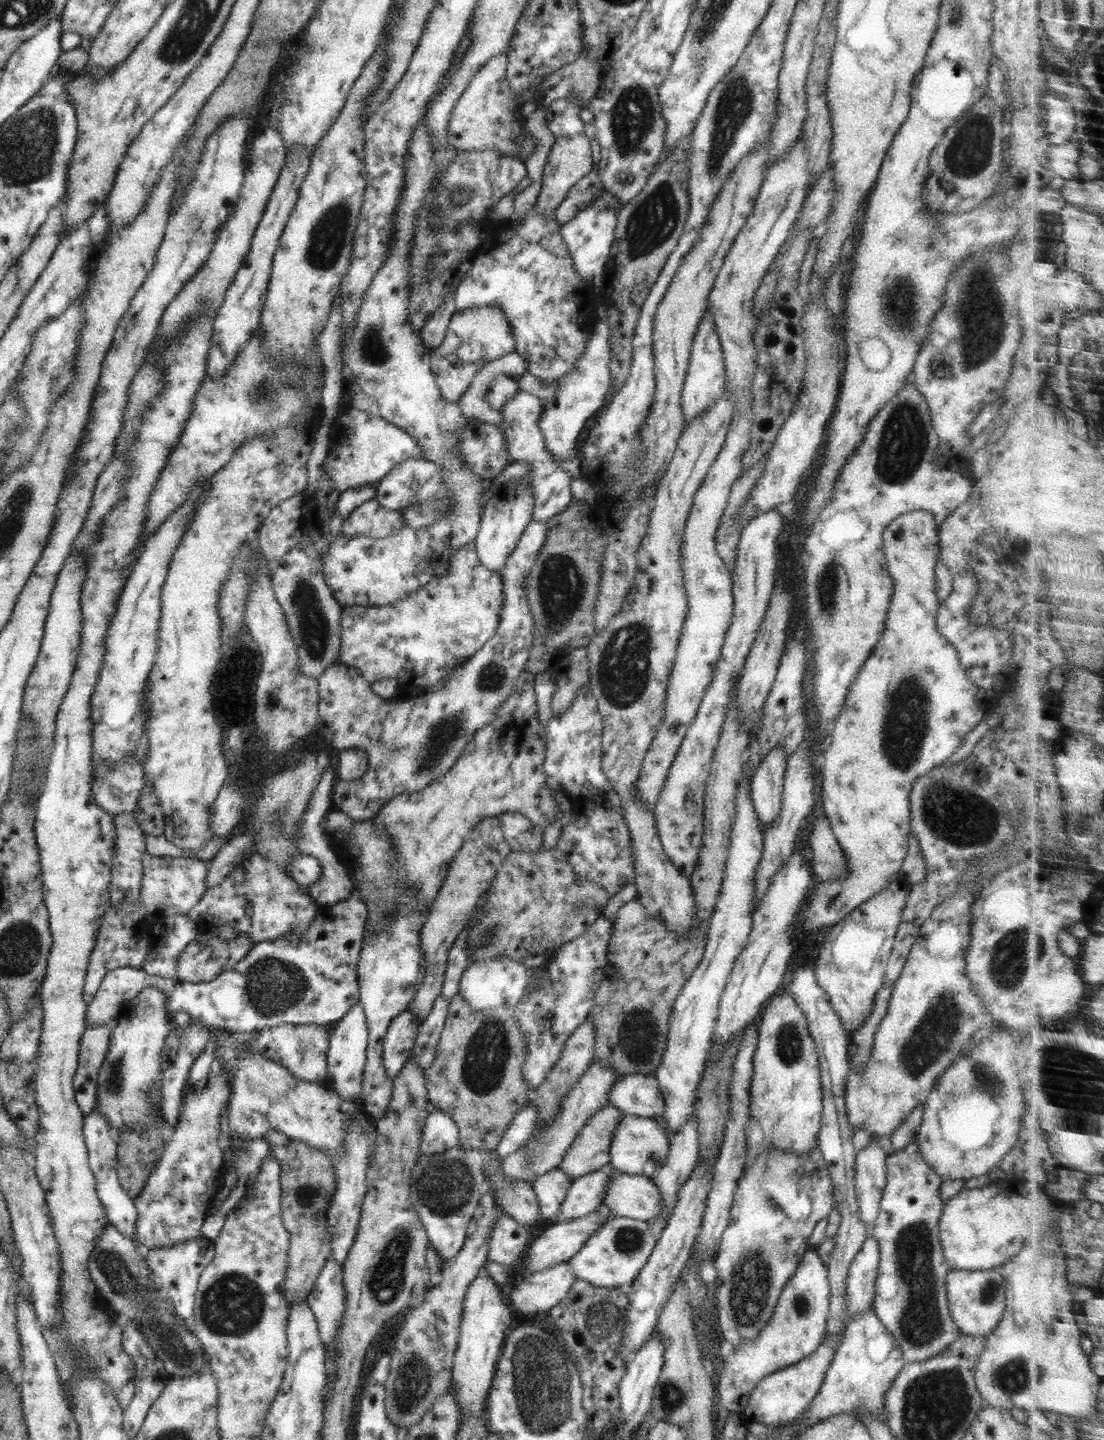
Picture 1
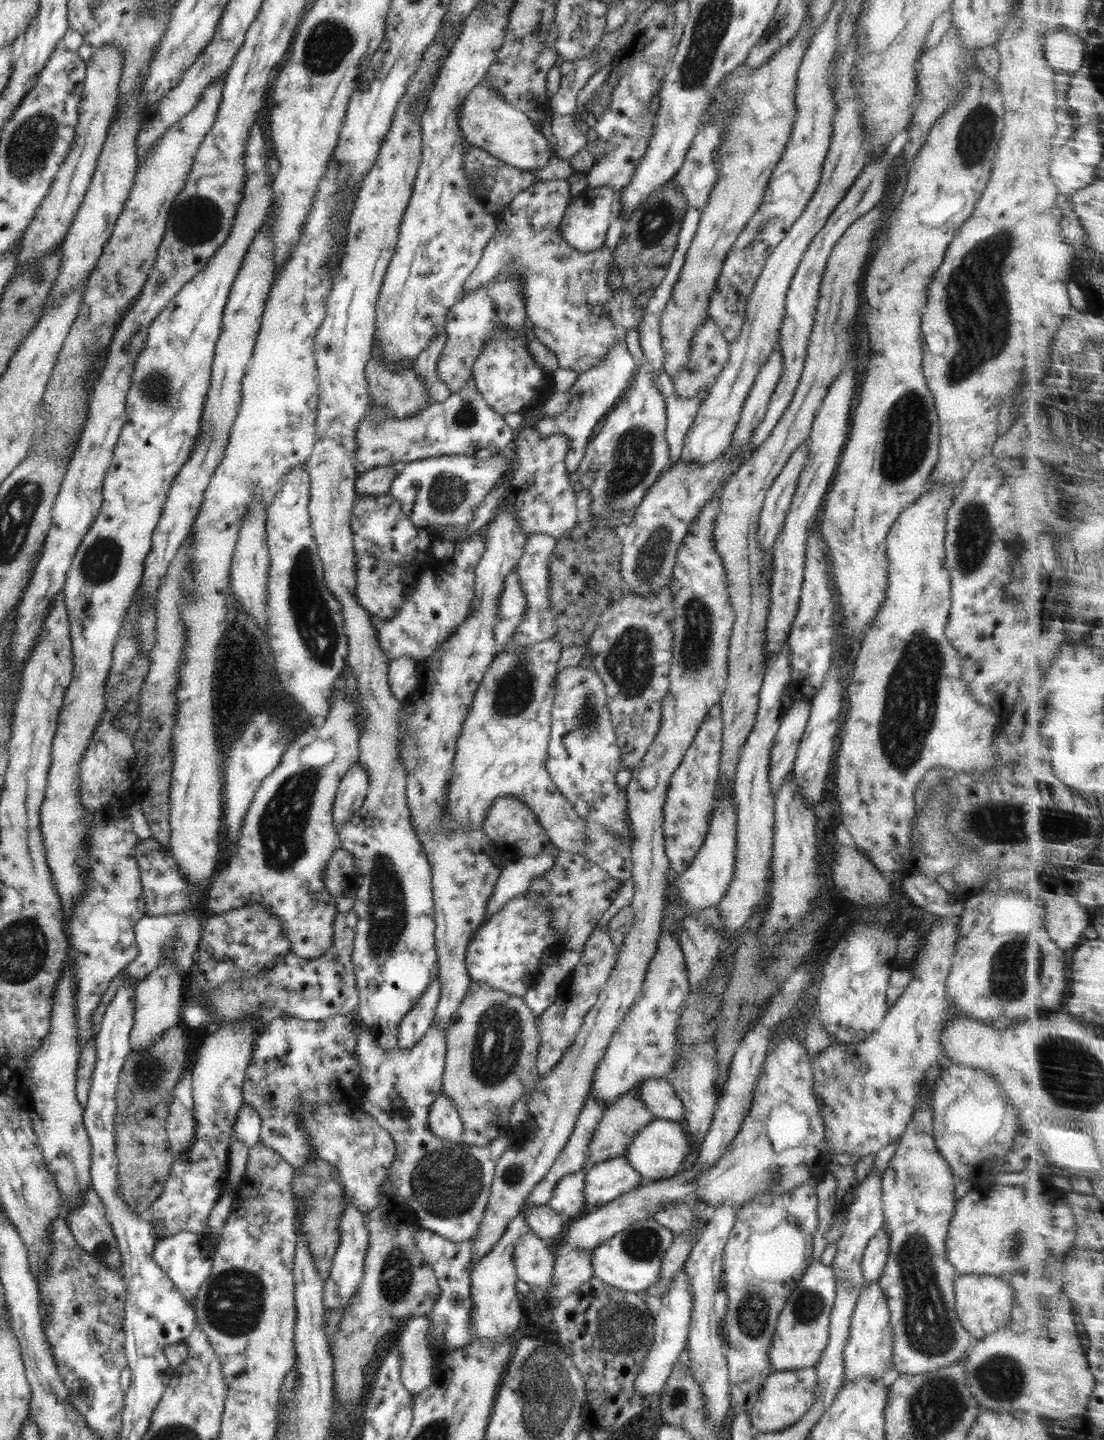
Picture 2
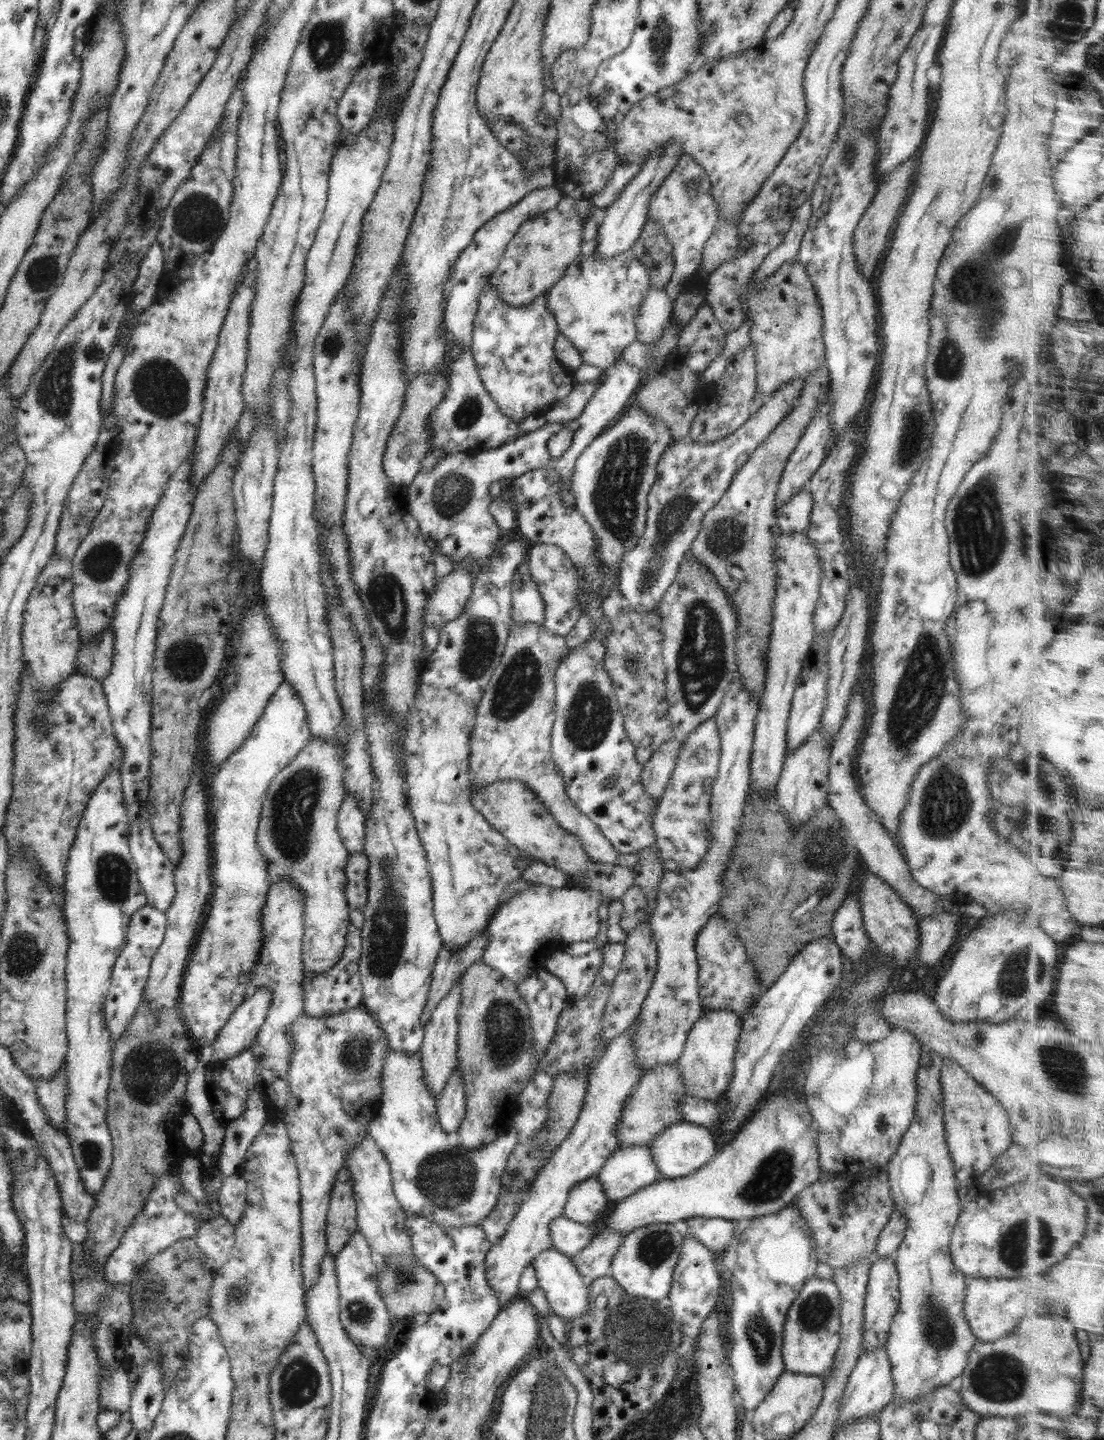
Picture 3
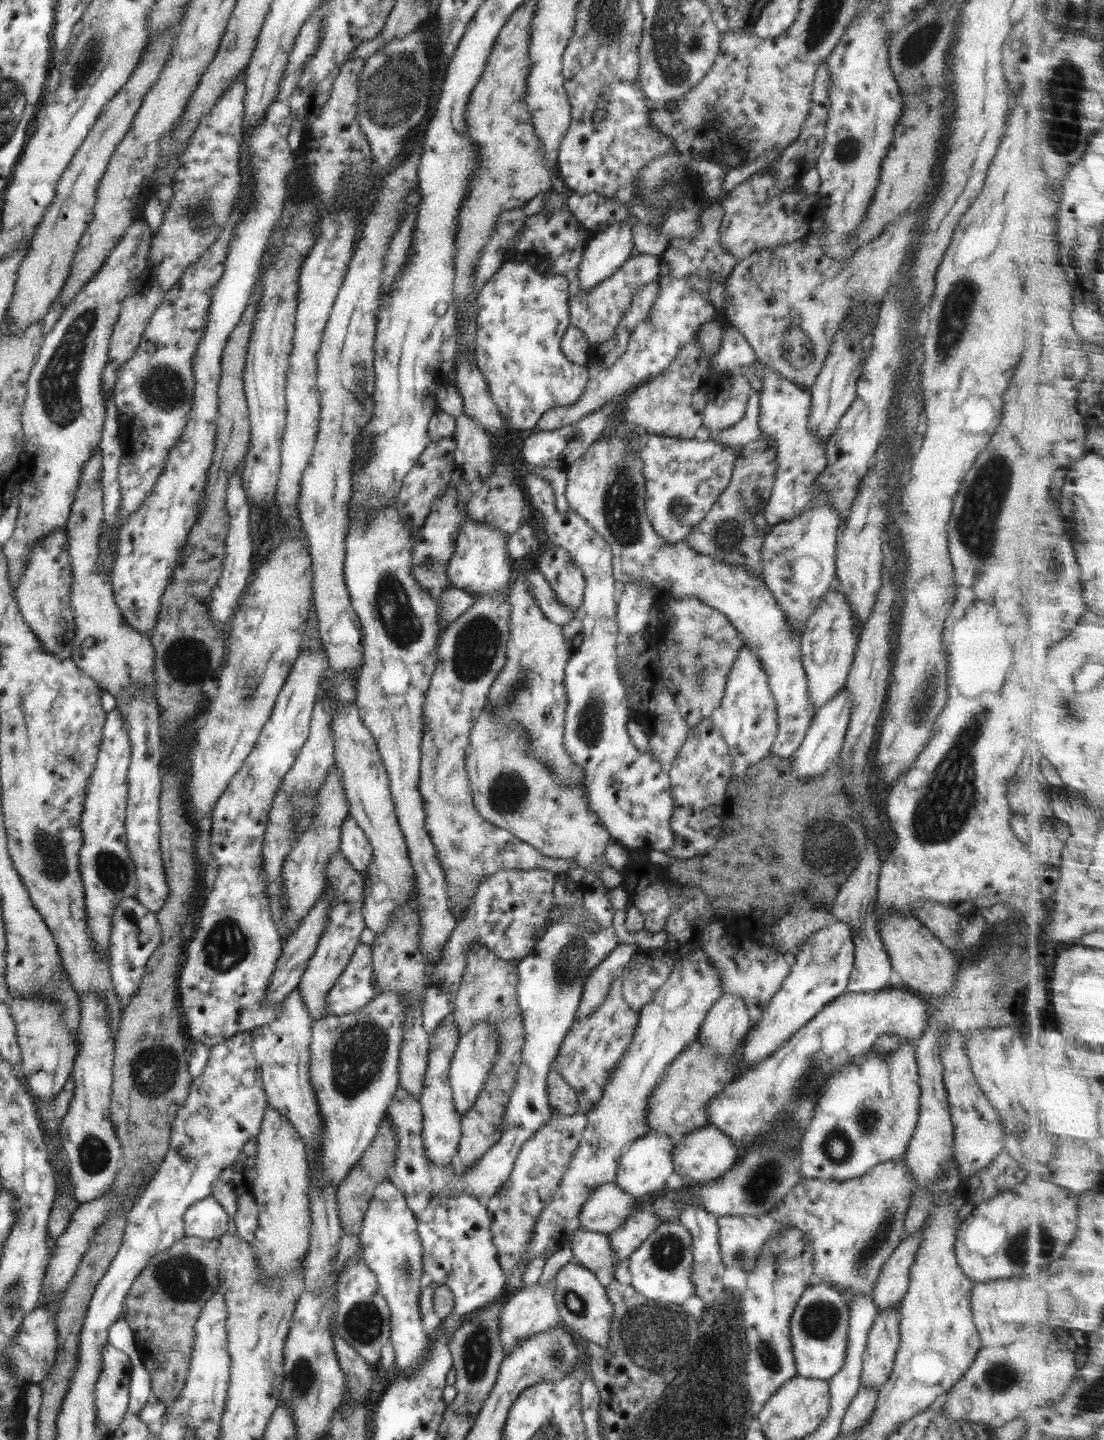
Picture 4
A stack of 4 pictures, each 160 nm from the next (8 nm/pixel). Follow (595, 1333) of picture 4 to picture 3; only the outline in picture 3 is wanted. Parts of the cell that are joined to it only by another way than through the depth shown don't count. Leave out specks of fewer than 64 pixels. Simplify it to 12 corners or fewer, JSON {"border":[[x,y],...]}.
{"border":[[536,1255],[538,1287],[568,1323],[588,1312],[589,1283],[570,1257]]}

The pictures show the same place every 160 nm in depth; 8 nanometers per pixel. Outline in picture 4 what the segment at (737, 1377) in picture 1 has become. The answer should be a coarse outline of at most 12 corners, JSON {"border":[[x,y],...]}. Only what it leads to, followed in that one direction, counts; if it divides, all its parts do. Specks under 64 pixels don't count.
{"border":[[809,1285],[790,1319],[797,1374],[829,1381],[846,1362],[848,1298]]}

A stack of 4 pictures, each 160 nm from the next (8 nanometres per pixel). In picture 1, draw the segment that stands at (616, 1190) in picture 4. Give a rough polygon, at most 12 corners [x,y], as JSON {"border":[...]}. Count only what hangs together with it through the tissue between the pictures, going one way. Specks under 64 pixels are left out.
{"border":[[560,1168],[532,1182],[542,1219],[558,1215],[572,1184]]}

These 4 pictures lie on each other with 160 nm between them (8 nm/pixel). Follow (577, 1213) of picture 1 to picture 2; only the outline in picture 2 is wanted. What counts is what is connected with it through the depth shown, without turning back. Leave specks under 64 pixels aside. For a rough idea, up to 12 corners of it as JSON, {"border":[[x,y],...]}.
{"border":[[626,1154],[591,1166],[586,1212],[643,1182]]}

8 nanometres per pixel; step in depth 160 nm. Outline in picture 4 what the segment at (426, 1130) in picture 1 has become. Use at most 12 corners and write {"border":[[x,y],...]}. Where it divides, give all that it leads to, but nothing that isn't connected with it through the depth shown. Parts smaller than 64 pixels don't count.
{"border":[[495,1024],[457,1042],[449,1070],[456,1111],[478,1100],[497,1052]]}

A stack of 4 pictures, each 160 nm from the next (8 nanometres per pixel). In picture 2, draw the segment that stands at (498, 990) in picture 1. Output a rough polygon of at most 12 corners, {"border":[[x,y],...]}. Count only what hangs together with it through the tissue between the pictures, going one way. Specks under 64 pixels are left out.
{"border":[[518,894],[482,924],[469,977],[523,997],[558,944],[545,900]]}

